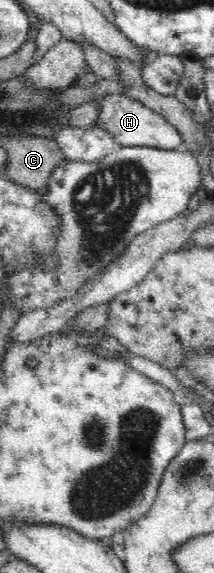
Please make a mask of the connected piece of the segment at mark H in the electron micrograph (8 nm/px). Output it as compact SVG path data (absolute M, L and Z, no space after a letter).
M124 93L107 94L100 99L94 98L99 108L95 126L108 132L116 140L118 146L144 146L161 150L179 150L182 147L182 136L161 114L146 108L141 102Z

